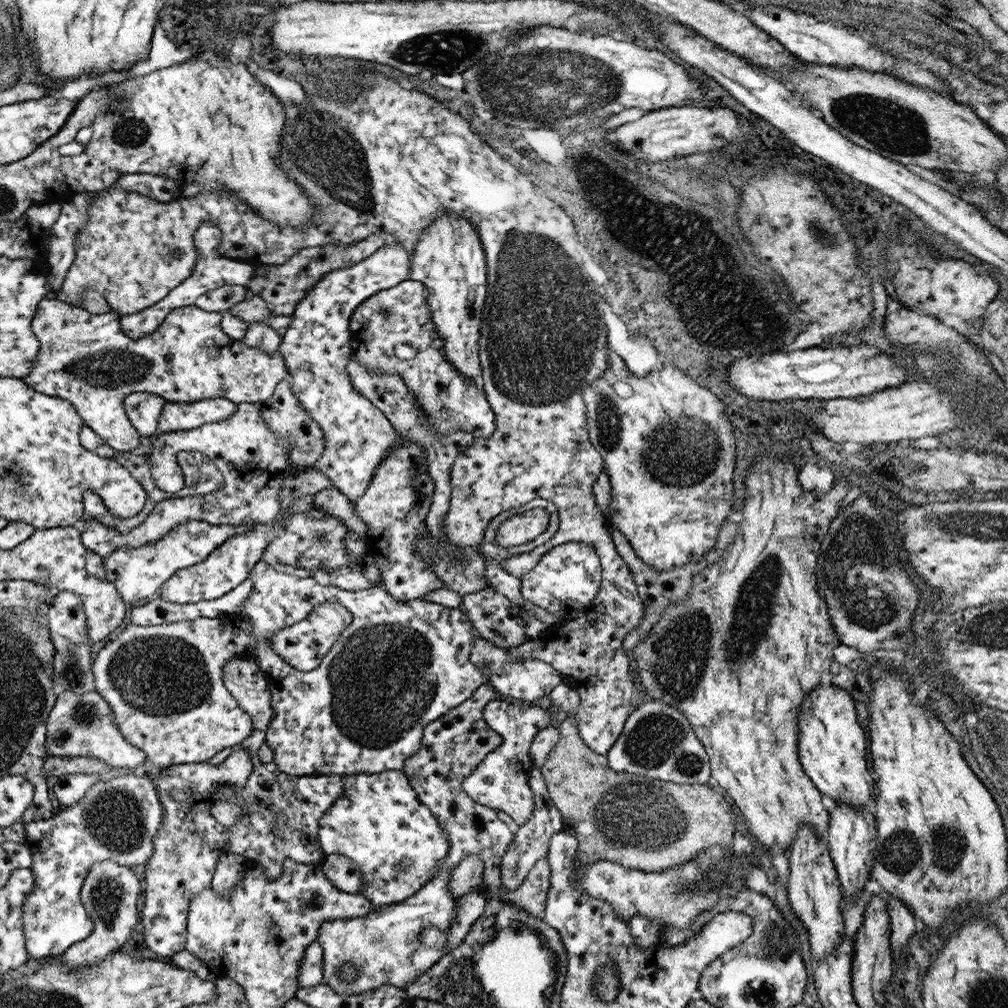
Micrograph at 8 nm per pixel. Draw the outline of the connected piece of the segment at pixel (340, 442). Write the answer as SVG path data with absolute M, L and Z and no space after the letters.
M394 242L389 244L384 244L384 246L380 247L378 251L374 254L371 254L368 260L357 262L354 266L349 266L345 269L338 269L325 274L325 277L322 280L319 280L313 287L312 290L309 290L308 295L300 301L298 305L296 305L296 309L292 314L292 322L290 322L288 330L286 330L286 335L284 339L281 340L279 351L283 354L284 363L286 363L286 367L288 367L289 377L291 378L291 387L293 395L299 400L299 405L313 418L313 421L322 428L324 431L324 443L325 447L323 453L320 454L320 458L312 465L308 466L317 468L320 472L323 472L328 478L332 481L333 488L343 492L348 500L354 505L354 511L356 511L355 504L357 500L365 494L365 490L369 487L371 483L373 474L375 473L376 467L383 461L383 458L391 453L391 450L394 447L397 447L399 444L402 444L406 438L402 438L398 432L396 432L396 428L394 428L390 421L384 416L384 413L376 408L367 398L364 398L353 386L351 380L346 374L346 364L348 364L348 359L350 359L352 355L351 342L352 342L352 332L350 331L350 318L352 318L352 314L356 308L360 306L360 304L364 303L364 300L368 300L370 296L376 295L376 292L379 290L386 290L400 284L402 281L409 279L409 266L411 265L411 260L409 258L409 254L406 252L406 249L402 246L400 242Z

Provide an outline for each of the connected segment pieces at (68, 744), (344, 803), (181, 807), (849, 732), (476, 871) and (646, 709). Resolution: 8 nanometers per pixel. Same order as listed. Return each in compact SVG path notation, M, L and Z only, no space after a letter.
M71 690L57 695L46 721L46 750L49 755L76 758L99 758L114 768L134 768L145 763L147 754L124 740L113 719L111 706L95 690L74 694Z
M385 770L378 774L352 774L342 777L344 794L338 797L319 821L318 841L326 855L337 854L350 858L363 874L360 894L374 906L390 906L416 894L438 873L443 860L450 852L448 834L443 830L440 819L432 815L416 792L403 770Z
M245 750L231 753L224 762L212 766L208 761L183 765L161 767L164 773L156 779L156 793L160 795L160 803L164 805L164 820L157 830L154 840L154 852L150 855L144 868L146 891L142 920L137 931L143 935L144 945L162 957L170 958L173 954L183 951L187 941L187 916L190 901L206 888L211 880L219 857L224 854L228 843L228 828L212 818L210 809L216 803L216 793L224 787L232 787L234 791L244 788L253 769L251 756Z
M820 683L801 703L797 718L799 761L820 793L840 805L872 810L876 782L868 774L866 734L856 716L854 702L844 689Z
M469 856L459 862L451 872L449 892L452 896L463 897L483 887L484 867L479 856Z
M664 701L642 702L636 707L636 710L628 715L619 739L608 750L605 757L608 760L609 768L616 770L616 773L628 773L630 776L643 775L650 779L678 785L711 783L711 766L704 745L698 740L693 726L685 714L672 705L666 705Z

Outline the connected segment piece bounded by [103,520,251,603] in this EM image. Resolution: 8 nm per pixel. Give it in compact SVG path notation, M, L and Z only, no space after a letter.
M192 520L186 524L180 524L165 534L156 542L149 542L144 546L122 546L112 551L103 559L106 567L105 579L111 581L120 596L126 602L144 600L166 583L177 570L200 564L211 552L214 552L229 538L247 532L251 524L241 525L214 525L201 520Z

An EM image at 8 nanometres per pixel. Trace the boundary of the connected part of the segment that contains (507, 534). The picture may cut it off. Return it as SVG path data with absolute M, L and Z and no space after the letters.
M535 508L505 520L497 528L497 544L503 547L523 545L540 536L548 528L549 516L545 508Z

